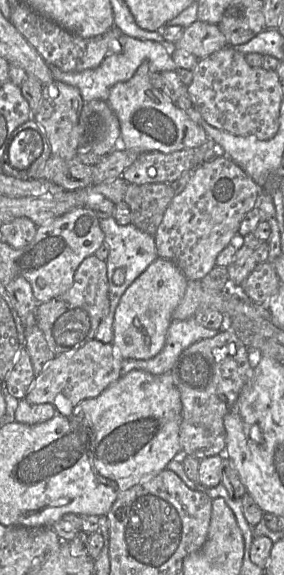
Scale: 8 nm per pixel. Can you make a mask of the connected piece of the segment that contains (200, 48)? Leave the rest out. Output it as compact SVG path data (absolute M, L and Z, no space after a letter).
M197 20L184 29L181 38L173 47L201 59L227 46L227 40L217 24Z

